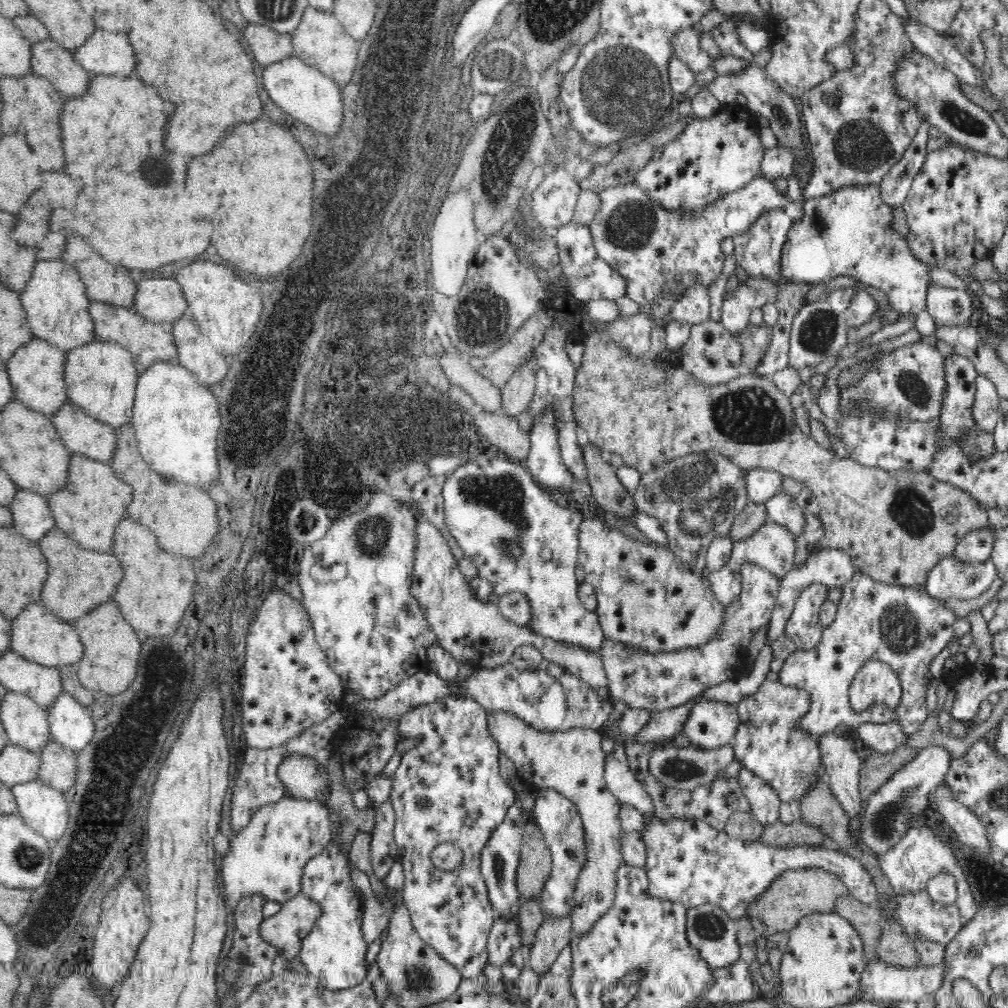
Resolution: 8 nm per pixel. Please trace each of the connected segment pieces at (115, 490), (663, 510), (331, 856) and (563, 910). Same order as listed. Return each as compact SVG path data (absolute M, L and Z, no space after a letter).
M71 453L66 472L66 484L46 496L55 526L66 532L75 545L88 551L110 554L112 532L116 530L116 520L126 514L128 502L132 500L132 488L116 477L111 464L84 455Z
M708 452L674 459L647 473L632 494L635 507L659 520L668 548L700 574L705 568L709 544L716 536L729 536L735 516L749 502L741 469L718 452Z
M331 842L306 864L301 878L301 892L323 906L323 916L308 938L303 940L299 956L306 965L308 974L315 978L321 987L331 991L356 987L364 981L369 971L366 968L366 951L369 945L362 933L364 903L360 903L356 897L350 864L344 849L338 843Z
M539 789L535 798L535 805L532 809L533 822L540 827L545 844L551 852L553 867L546 883L543 886L543 895L540 896L542 905L547 910L546 916L566 916L573 908L573 885L576 884L577 873L584 865L584 827L581 823L580 814L577 814L576 807L570 799L564 795L549 790Z

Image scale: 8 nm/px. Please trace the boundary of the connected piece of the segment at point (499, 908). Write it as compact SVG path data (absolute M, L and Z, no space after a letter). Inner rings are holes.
M505 820L493 831L481 854L481 872L488 889L488 899L496 911L496 916L515 918L512 914L512 904L516 903L518 893L516 888L516 872L520 860L521 834L523 824Z

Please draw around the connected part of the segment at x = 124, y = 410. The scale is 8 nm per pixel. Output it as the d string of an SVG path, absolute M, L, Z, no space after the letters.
M95 339L65 354L64 382L69 402L75 403L93 419L112 426L114 430L131 423L139 374L132 354L121 342Z

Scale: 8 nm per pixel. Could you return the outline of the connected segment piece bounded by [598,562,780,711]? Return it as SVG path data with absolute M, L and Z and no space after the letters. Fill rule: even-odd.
M755 562L745 563L740 571L741 593L739 599L726 605L724 632L704 646L660 654L645 654L603 640L601 656L607 686L611 698L624 700L632 708L662 711L687 704L707 688L726 681L736 681L748 663L748 646L754 632L768 624L779 591L776 575L766 571Z

